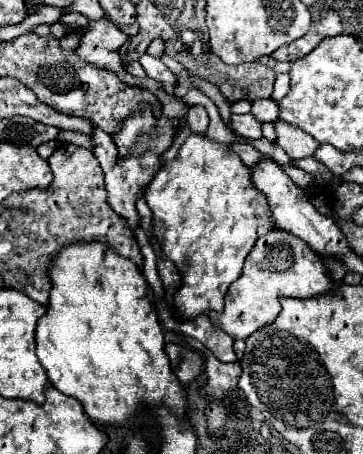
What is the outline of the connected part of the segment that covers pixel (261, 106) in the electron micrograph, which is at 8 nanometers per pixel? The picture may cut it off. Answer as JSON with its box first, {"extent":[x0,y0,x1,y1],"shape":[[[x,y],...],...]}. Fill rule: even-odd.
{"extent":[251,100,279,122],"shape":[[[257,100],[253,104],[251,114],[255,118],[259,118],[259,122],[275,122],[275,118],[279,114],[279,106],[275,104],[275,100]]]}

